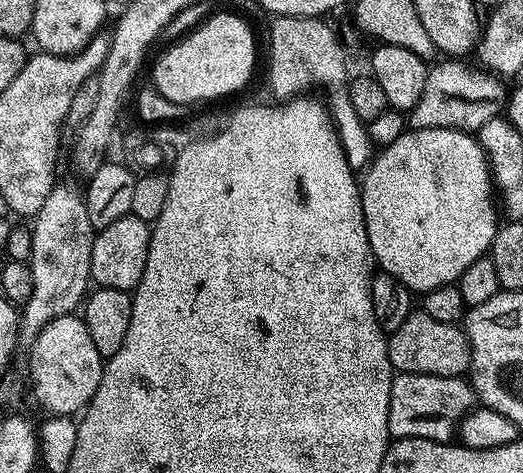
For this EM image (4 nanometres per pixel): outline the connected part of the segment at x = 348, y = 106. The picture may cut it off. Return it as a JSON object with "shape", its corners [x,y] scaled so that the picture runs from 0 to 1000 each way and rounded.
{"shape":[[[524,34],[516,51],[516,186],[526,195],[532,207],[570,207],[598,182],[600,169],[608,178],[618,178],[631,195],[646,195],[654,186],[654,195],[641,199],[633,211],[627,211],[627,228],[635,239],[639,266],[646,275],[646,290],[654,300],[654,315],[665,334],[665,351],[679,359],[692,359],[709,345],[711,307],[704,283],[700,281],[700,264],[694,262],[690,249],[681,241],[681,233],[673,233],[673,216],[658,186],[658,169],[654,178],[654,159],[662,152],[662,118],[654,112],[654,97],[646,89],[644,76],[637,63],[621,49],[621,40],[606,34]]]}

